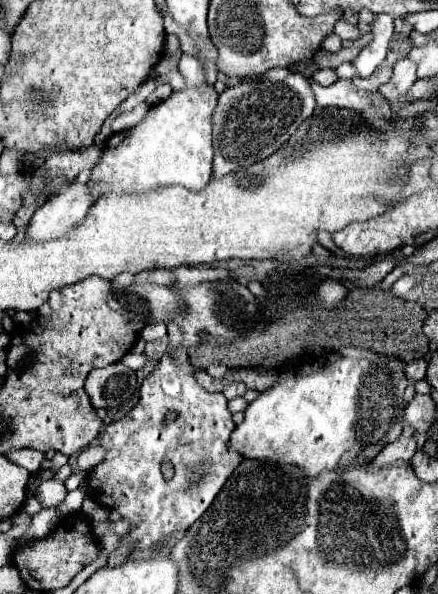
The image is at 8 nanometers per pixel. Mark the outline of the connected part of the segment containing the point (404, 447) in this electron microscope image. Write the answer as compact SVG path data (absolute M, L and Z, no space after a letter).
M404 429L402 435L400 435L394 443L390 443L382 453L378 453L378 455L374 457L372 465L374 465L376 469L380 469L380 467L384 467L384 465L394 465L394 463L398 463L398 461L410 463L410 459L414 457L416 449L418 449L418 447L416 447L412 429Z

